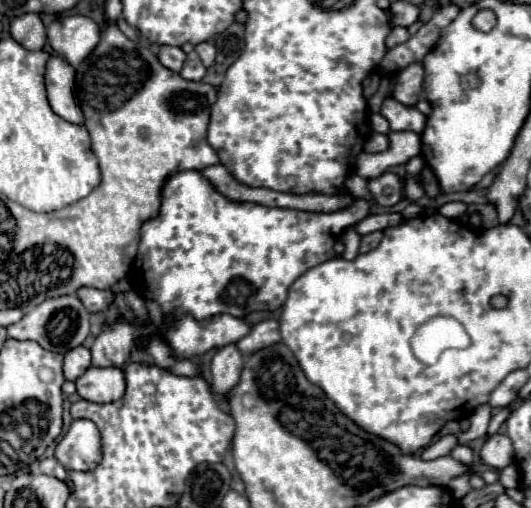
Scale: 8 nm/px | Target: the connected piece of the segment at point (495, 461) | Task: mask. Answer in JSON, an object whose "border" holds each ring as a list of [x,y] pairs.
{"border":[[[493,436],[491,440],[485,442],[485,446],[481,448],[481,462],[491,466],[491,468],[505,468],[513,462],[513,444],[509,442],[507,436]]]}

